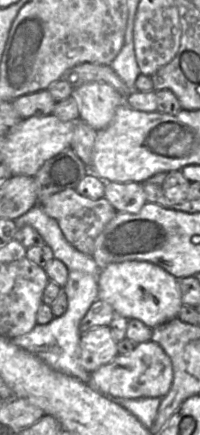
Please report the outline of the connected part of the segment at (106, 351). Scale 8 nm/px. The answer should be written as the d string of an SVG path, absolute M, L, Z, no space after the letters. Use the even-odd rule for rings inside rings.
M109 326L90 328L81 334L79 363L92 373L111 362L117 355L117 343Z

